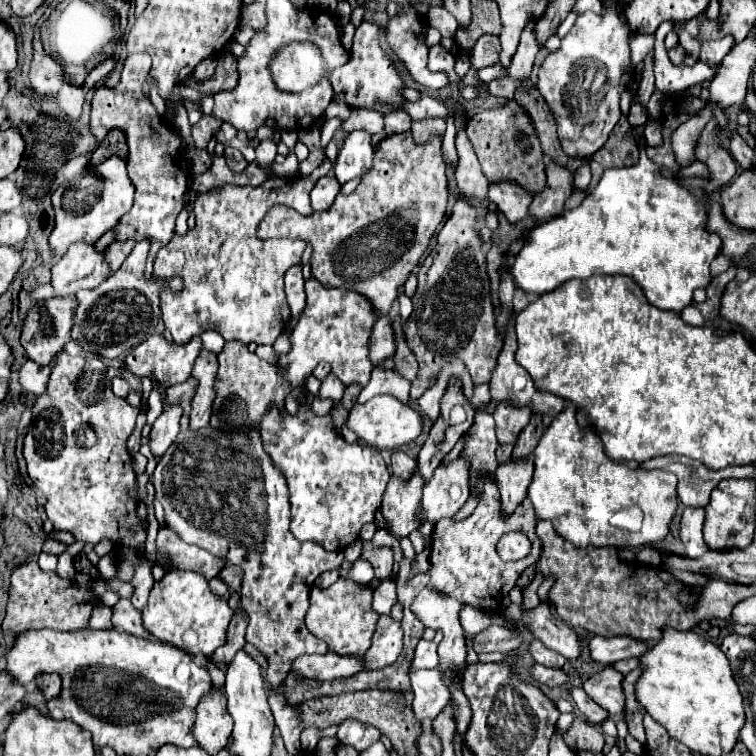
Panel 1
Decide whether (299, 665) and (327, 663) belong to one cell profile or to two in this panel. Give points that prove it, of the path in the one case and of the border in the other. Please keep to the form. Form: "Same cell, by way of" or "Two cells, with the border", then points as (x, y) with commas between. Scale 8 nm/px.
Same cell, by way of (303, 663)

